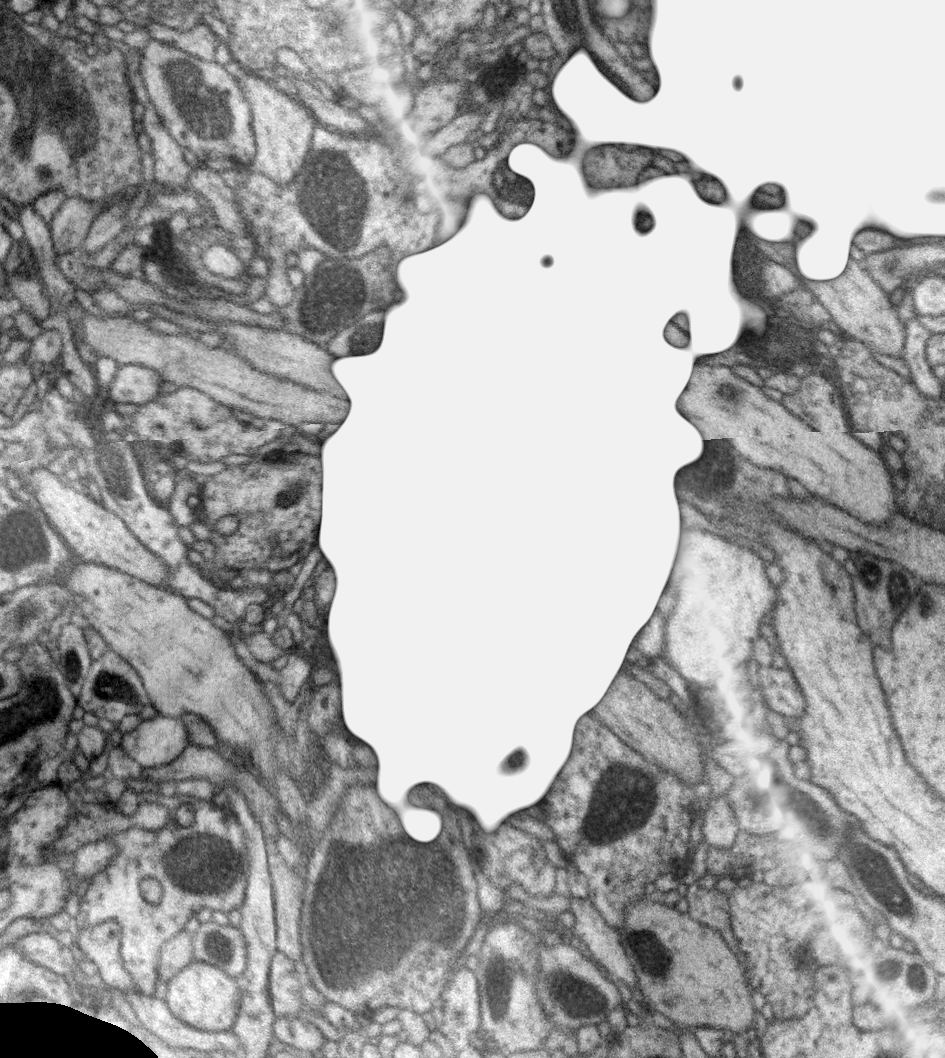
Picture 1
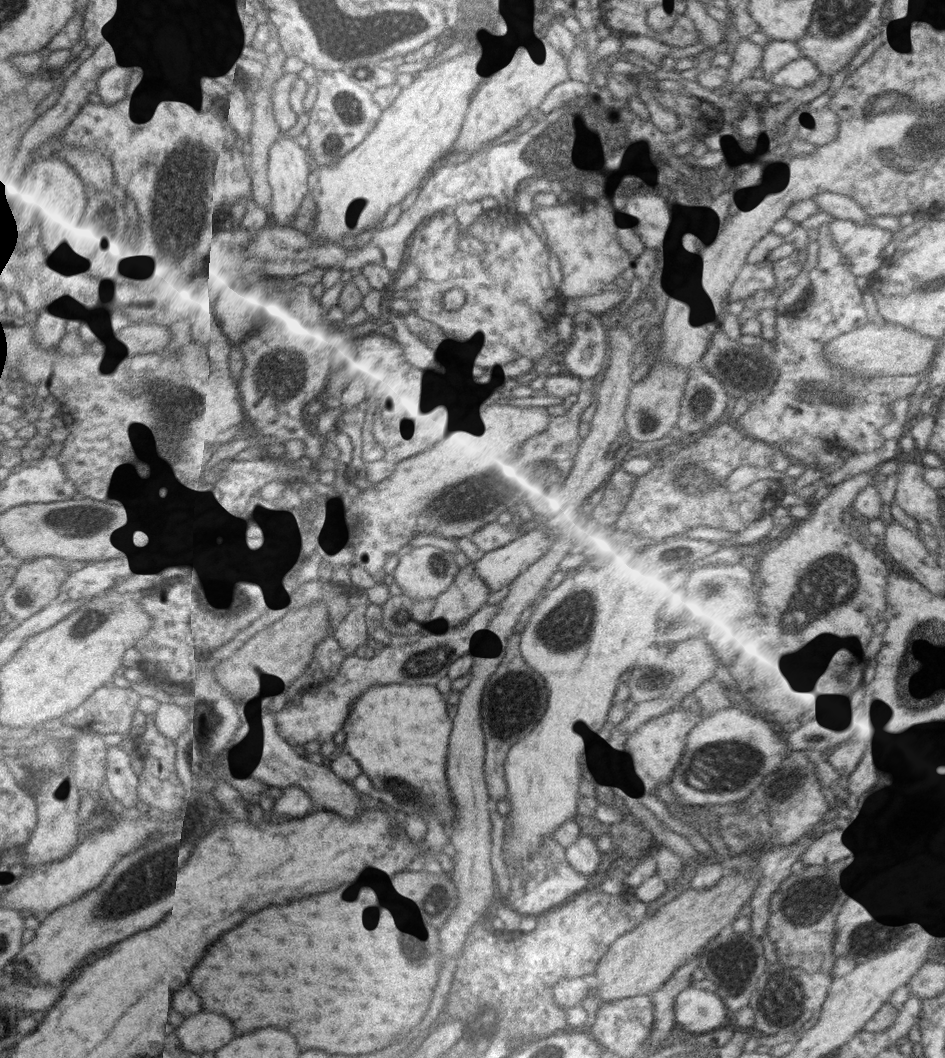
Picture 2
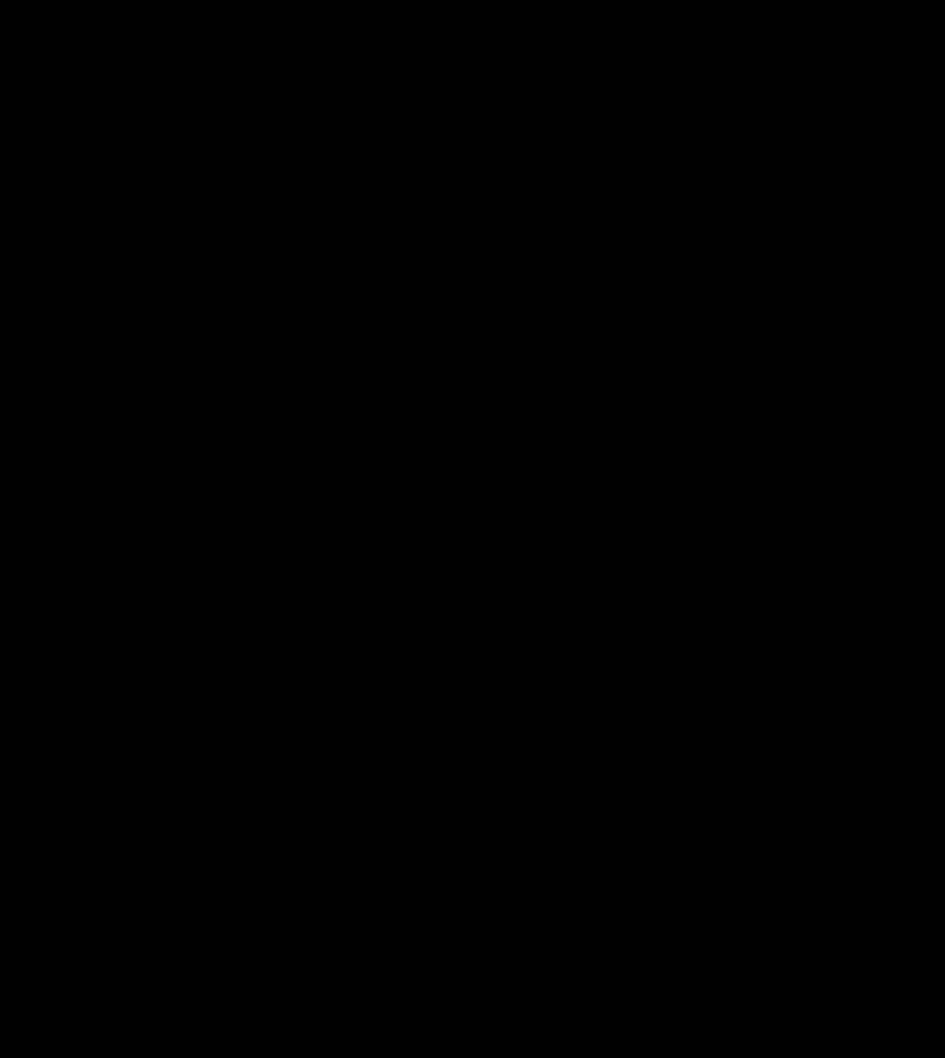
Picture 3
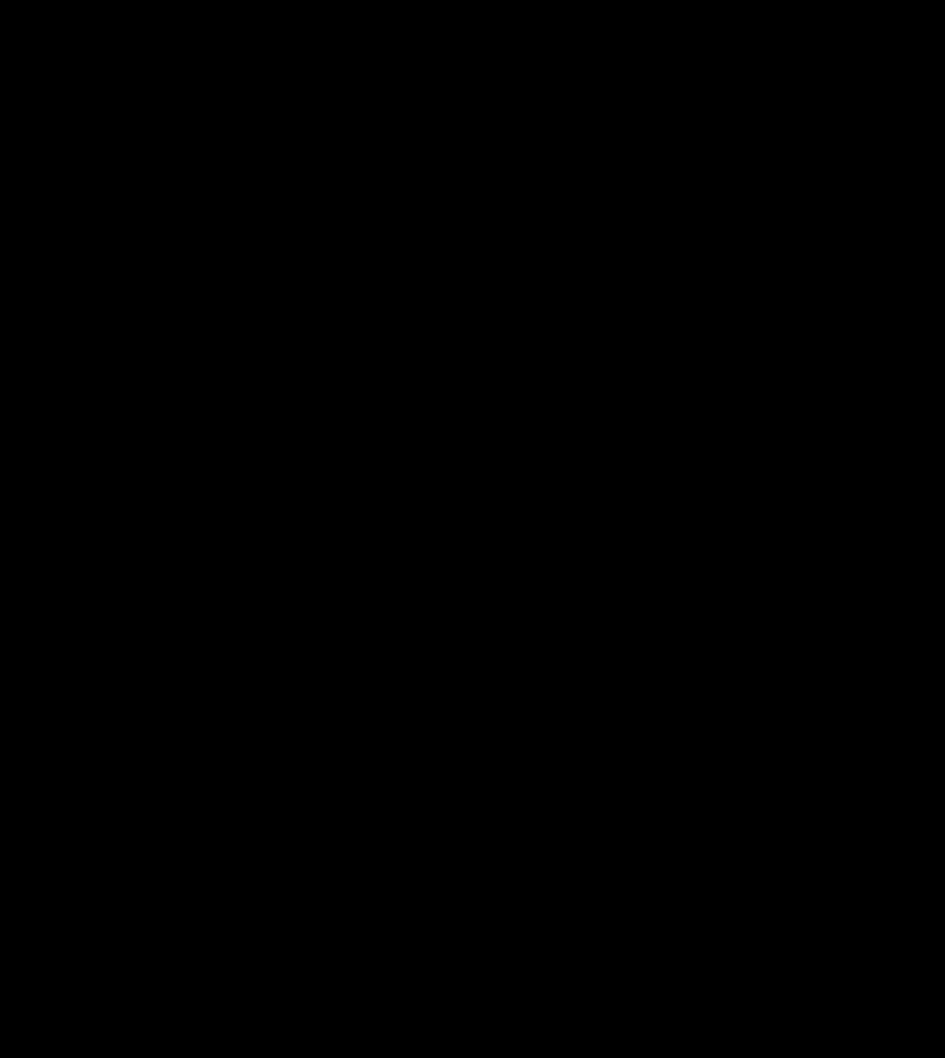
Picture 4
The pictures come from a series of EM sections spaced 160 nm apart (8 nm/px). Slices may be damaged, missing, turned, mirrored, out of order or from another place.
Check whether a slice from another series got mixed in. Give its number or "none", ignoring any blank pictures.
none

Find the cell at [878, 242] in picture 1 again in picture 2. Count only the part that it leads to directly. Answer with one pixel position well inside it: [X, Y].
[775, 862]

